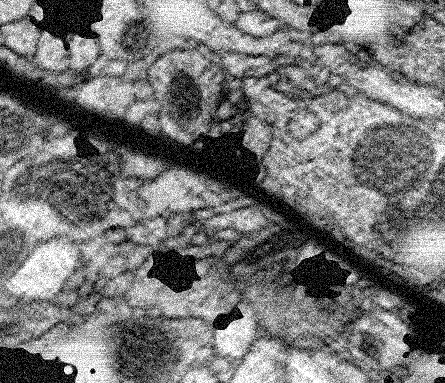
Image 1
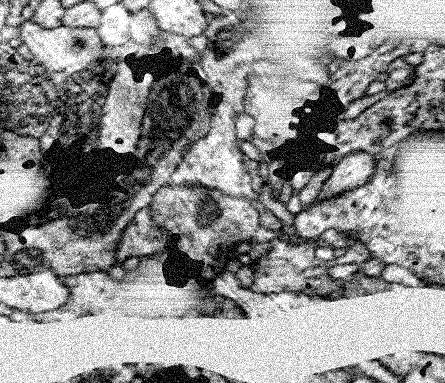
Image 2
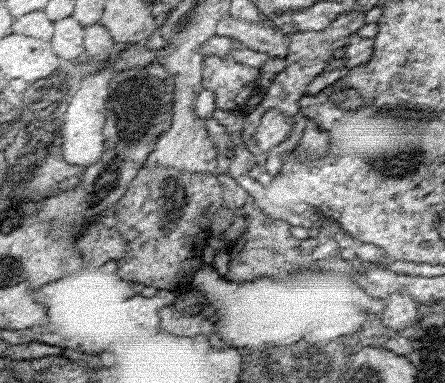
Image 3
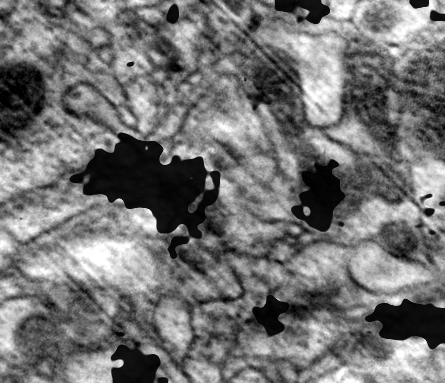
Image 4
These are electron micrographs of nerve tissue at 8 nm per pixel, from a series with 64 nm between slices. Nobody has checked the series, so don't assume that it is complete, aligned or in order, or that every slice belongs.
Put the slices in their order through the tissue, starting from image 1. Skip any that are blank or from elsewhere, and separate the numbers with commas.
1, 4, 2, 3

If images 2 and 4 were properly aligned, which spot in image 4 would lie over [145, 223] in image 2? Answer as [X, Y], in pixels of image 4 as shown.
[283, 190]

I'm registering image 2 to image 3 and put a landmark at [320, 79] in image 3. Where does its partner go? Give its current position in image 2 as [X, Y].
[361, 103]

